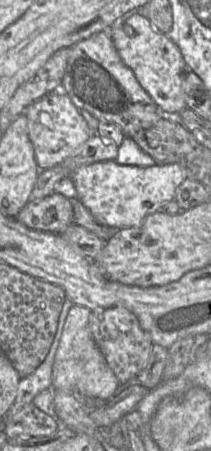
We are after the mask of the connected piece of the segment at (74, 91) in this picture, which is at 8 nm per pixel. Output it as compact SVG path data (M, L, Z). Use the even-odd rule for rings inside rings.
M103 30L87 39L79 41L69 49L68 63L62 80L61 90L69 96L79 110L88 111L99 122L117 125L127 137L132 137L141 129L151 127L163 116L172 118L177 116L165 115L151 96L144 90L133 71L120 58L108 30Z

